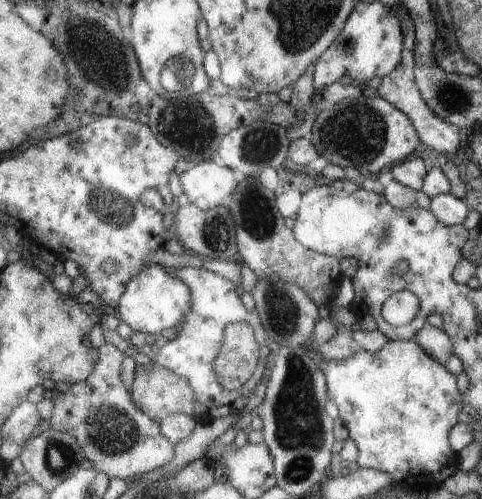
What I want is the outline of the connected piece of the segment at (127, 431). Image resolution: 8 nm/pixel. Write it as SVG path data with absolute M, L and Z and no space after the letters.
M101 344L96 348L97 362L87 378L70 386L59 387L51 392L54 403L53 414L49 424L54 429L69 433L81 445L84 456L84 465L91 465L103 471L111 479L133 480L157 466L161 466L172 459L174 443L161 436L158 424L146 414L135 408L131 402L130 394L123 387L119 379L119 365L125 354L111 344Z

